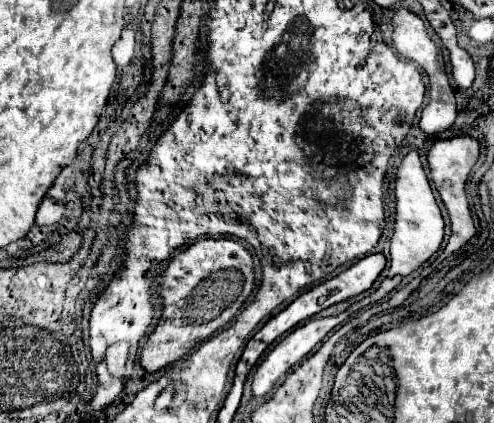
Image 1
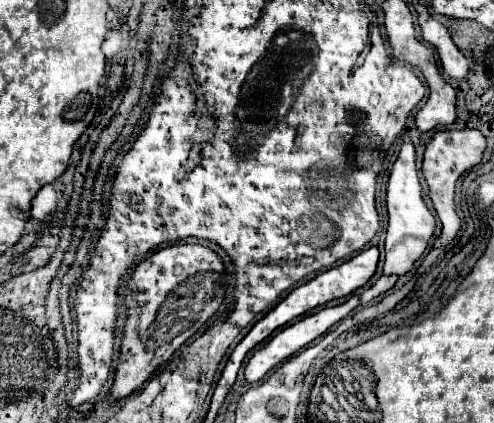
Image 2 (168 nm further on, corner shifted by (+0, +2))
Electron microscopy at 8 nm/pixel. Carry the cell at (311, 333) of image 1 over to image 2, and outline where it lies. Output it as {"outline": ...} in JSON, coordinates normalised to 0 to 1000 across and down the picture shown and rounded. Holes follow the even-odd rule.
{"outline":[[[773,652],[769,662],[765,662],[765,671],[753,681],[753,695],[741,695],[741,690],[733,690],[733,695],[717,695],[713,704],[704,704],[696,719],[684,719],[684,723],[672,723],[672,728],[656,728],[656,733],[644,733],[644,738],[636,738],[636,742],[628,742],[628,747],[615,747],[611,757],[603,757],[603,761],[595,761],[595,766],[587,766],[587,771],[579,771],[571,785],[563,785],[555,799],[547,799],[526,827],[518,827],[514,837],[510,837],[510,846],[502,851],[502,861],[498,861],[498,870],[494,870],[494,894],[506,903],[506,908],[518,908],[518,903],[526,903],[555,865],[563,865],[563,861],[571,861],[579,846],[587,846],[591,837],[599,837],[603,827],[611,827],[623,809],[632,809],[632,804],[640,804],[640,799],[648,799],[652,790],[660,790],[680,761],[688,761],[692,752],[700,752],[721,723],[729,723],[729,719],[741,719],[741,709],[749,704],[761,704],[765,695],[773,695],[773,690],[785,690],[785,681],[789,681],[794,671],[789,671],[789,657],[785,652]]]}

